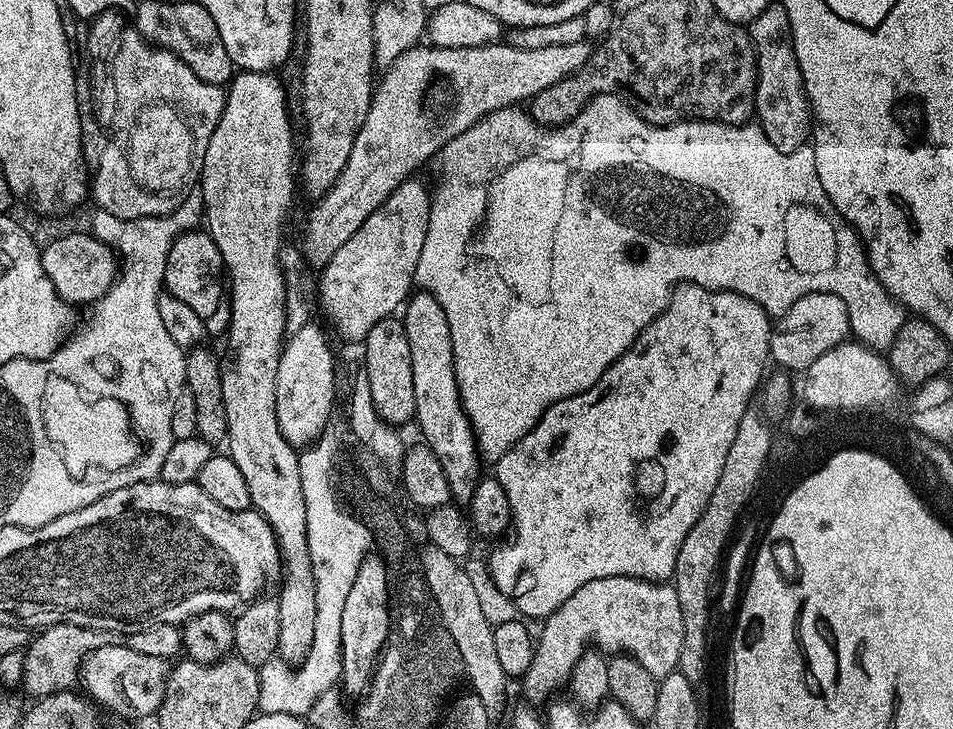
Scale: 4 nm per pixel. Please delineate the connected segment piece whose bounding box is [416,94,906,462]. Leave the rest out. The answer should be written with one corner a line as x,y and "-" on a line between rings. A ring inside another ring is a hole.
619,95
595,96
593,100
588,101
584,111
575,116
572,121
568,124
561,124
556,127
536,123
531,115
520,106
494,110
488,116
484,116
477,121
476,124
472,124
468,130
462,134
458,134
452,141
445,145
443,151
439,153
438,161
439,160
440,172
444,175
444,185
442,185
440,189
435,189
435,191
432,192
430,226
426,230
426,242
422,246
422,258
418,258
416,284
422,286
423,291
434,294
434,298
438,298
442,310
446,310
446,322
450,322
452,357
454,357
454,366
456,367
456,381
460,387
460,401
464,403
464,413
468,416
468,420
472,424
472,433
476,436
476,446
479,448
480,455
485,461
489,460
489,462
495,462
501,460
506,454
506,450
510,450
514,447
514,445
538,423
547,408
554,406
558,402
562,402
566,398
570,398
574,394
582,394
586,390
590,390
590,386
594,386
594,382
598,382
598,378
602,378
602,374
605,370
607,370
623,352
627,352
628,349
635,344
640,336
640,331
642,331
655,316
664,312
664,308
668,305
669,300
672,299
672,293
685,284
697,284
703,288
711,288
718,292
737,292
738,294
742,294
746,298
750,298
754,302
761,304
764,311
772,318
784,316
790,310
790,306
794,306
794,302
798,302
798,298
802,298
811,292
834,294
846,302
846,306
848,307
848,323
851,331
854,333
855,339
875,350
887,350
891,348
894,338
904,326
904,321
906,319
906,309
904,305
899,304
899,302
880,285
878,278
874,274
874,270
870,266
868,254
864,251
863,243
856,229
836,213
836,208
830,202
830,198
822,190
822,182
818,178
818,170
816,169
815,151
813,151
811,147
805,146
798,149
796,152
779,152
770,142
770,138
766,138
766,134
759,123
749,122
747,124
739,125
720,124
717,120
682,120
674,124
651,124
650,122
643,120
641,116
636,113
636,109

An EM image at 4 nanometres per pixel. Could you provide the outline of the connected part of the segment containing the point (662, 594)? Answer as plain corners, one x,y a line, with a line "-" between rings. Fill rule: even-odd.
611,576
610,578
594,578
594,582
586,582
586,586
574,590
558,610
554,610
543,621
544,629
535,641
533,661
529,668
542,669
542,683
535,695
546,698
569,679
575,664
582,658
586,646
595,646
604,654
627,654
633,656
657,682
664,679
680,666
680,655
684,636
681,633
680,609
668,582
639,580
633,576

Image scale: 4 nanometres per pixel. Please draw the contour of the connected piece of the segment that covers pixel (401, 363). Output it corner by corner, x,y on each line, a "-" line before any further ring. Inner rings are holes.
395,315
375,322
362,341
362,369
370,382
370,393
376,415
385,425
404,424
416,415
414,402
414,366
410,366
410,341
406,338
403,319

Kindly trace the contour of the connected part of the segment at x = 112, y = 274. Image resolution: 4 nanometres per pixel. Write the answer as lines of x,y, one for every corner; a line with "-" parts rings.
87,231
84,232
68,232
65,236
50,241
48,245
43,245
40,253
46,278
50,278
57,296
69,306
95,304
107,294
108,287
118,276
118,260
112,249

